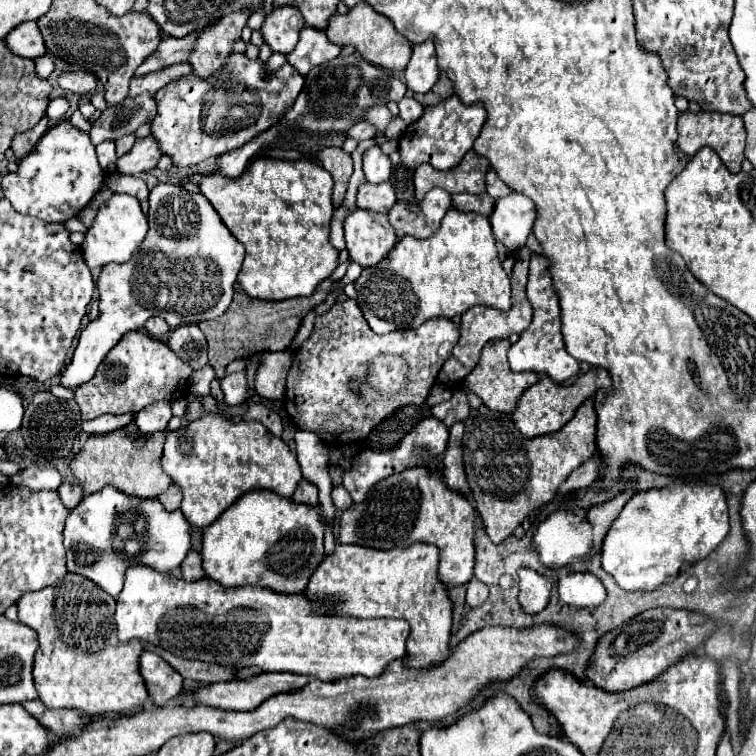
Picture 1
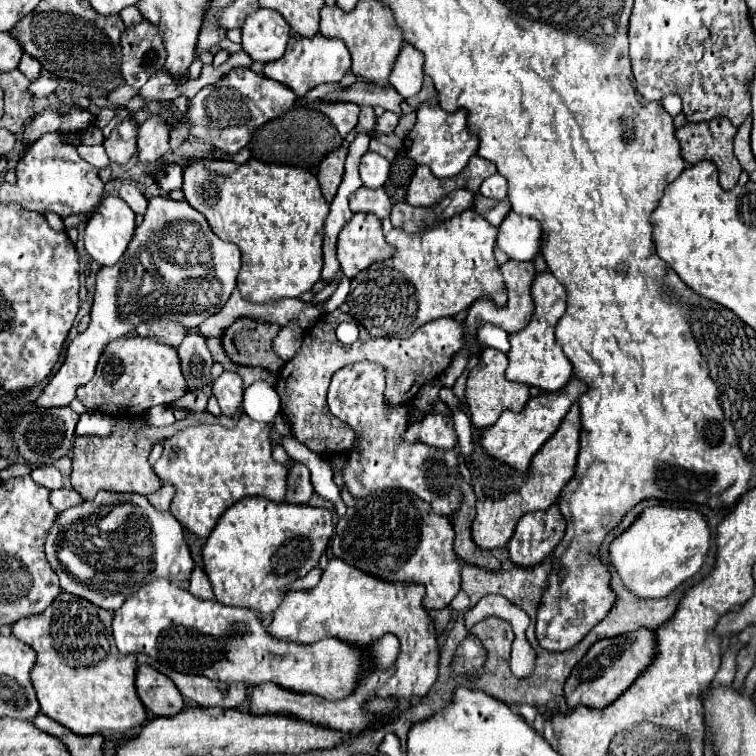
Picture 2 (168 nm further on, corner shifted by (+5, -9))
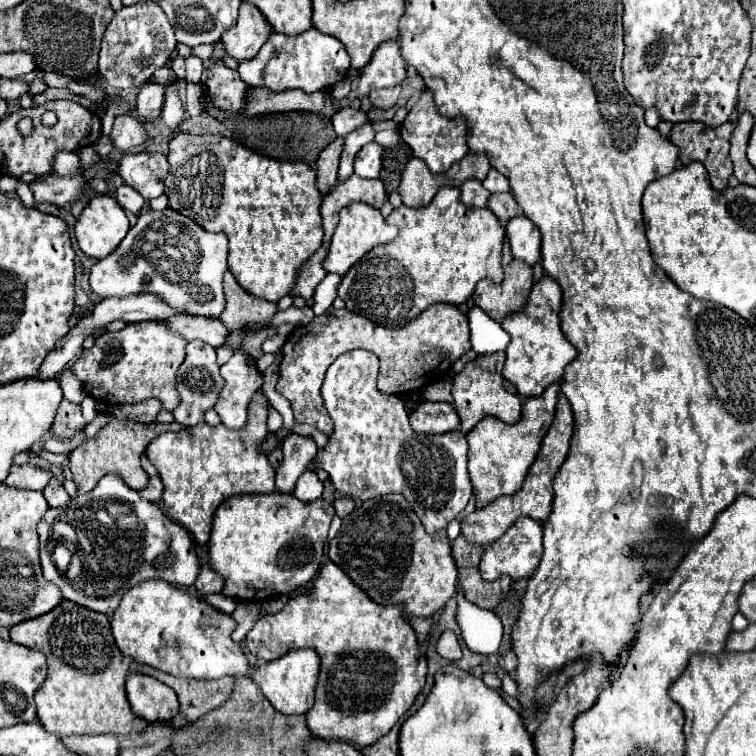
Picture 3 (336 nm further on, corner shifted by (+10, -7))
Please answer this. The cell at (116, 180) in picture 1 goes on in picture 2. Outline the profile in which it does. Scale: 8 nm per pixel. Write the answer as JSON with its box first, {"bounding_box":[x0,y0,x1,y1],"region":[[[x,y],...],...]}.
{"bounding_box":[119,183,147,215],"region":[[[131,183],[121,185],[119,197],[121,197],[135,213],[141,213],[141,215],[145,213],[145,209],[147,209],[147,199],[145,199],[145,195],[143,195],[135,185],[131,185]]]}

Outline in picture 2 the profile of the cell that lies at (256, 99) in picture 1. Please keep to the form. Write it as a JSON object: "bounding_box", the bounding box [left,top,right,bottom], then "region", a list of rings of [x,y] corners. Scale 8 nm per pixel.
{"bounding_box":[189,67,297,155],"region":[[[243,67],[231,69],[217,83],[203,87],[191,99],[189,133],[197,137],[201,143],[207,143],[209,147],[217,147],[225,153],[235,155],[241,147],[249,143],[257,127],[289,111],[295,101],[297,101],[297,95],[289,87],[283,87],[281,83],[263,79],[263,75],[257,75],[251,69],[243,69]]]}

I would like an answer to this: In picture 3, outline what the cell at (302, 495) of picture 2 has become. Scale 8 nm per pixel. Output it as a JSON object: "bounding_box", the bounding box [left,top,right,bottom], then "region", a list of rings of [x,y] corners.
{"bounding_box":[276,433,318,493],"region":[[[294,433],[284,439],[282,451],[284,459],[282,465],[276,469],[276,489],[280,493],[292,493],[298,477],[308,469],[318,449],[312,437],[300,437]]]}

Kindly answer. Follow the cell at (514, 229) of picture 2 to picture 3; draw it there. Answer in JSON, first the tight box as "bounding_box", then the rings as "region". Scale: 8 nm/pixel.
{"bounding_box":[506,215,540,265],"region":[[[526,215],[512,217],[506,223],[506,239],[510,243],[514,259],[528,265],[540,261],[540,231]]]}

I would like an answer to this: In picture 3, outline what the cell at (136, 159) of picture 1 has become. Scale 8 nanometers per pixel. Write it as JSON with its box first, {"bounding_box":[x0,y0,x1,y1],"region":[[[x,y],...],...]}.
{"bounding_box":[138,83,164,125],"region":[[[146,83],[142,85],[138,93],[138,117],[142,117],[144,123],[156,125],[158,117],[162,113],[162,103],[164,103],[164,87],[162,85],[152,85]]]}

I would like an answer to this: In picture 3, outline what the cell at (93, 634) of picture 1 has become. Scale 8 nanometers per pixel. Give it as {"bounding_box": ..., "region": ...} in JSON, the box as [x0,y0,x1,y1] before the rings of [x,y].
{"bounding_box":[10,601,148,735],"region":[[[62,601],[58,607],[54,607],[50,613],[44,613],[34,619],[26,619],[10,629],[10,639],[18,645],[36,649],[46,655],[48,659],[48,675],[42,687],[36,693],[36,705],[38,705],[38,719],[44,725],[48,733],[56,735],[102,735],[102,733],[114,733],[114,735],[126,735],[132,731],[142,731],[148,721],[142,717],[136,717],[130,709],[130,703],[126,699],[124,683],[128,675],[128,667],[132,663],[132,657],[126,657],[118,651],[114,637],[110,633],[108,615],[90,611],[82,605],[76,605],[72,601]]]}

